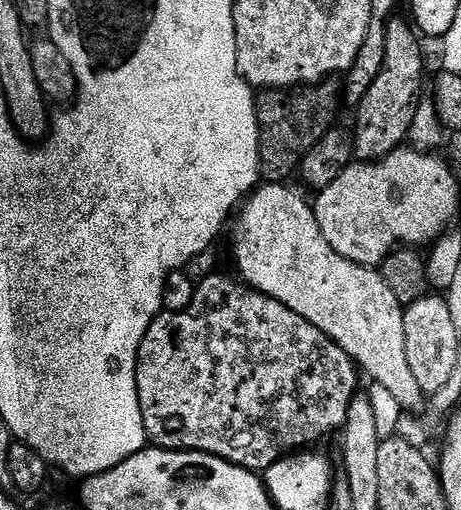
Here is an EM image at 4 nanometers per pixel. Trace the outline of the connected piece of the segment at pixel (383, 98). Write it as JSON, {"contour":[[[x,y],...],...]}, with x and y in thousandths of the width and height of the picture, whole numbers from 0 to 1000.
{"contour":[[[848,35],[837,49],[842,75],[833,80],[833,127],[824,127],[807,167],[772,204],[777,227],[764,243],[768,300],[785,316],[831,312],[861,288],[874,286],[889,271],[902,214],[920,194],[915,153],[924,147],[924,116],[915,110],[918,78],[883,39],[881,47],[863,35]]]}

